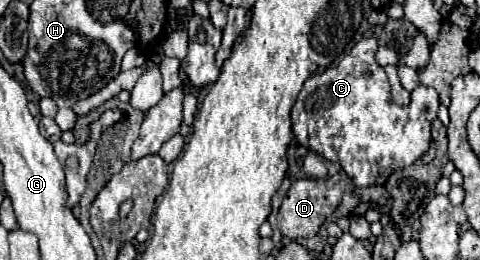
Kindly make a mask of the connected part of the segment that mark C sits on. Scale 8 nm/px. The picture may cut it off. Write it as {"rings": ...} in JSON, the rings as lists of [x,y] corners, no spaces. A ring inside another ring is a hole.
{"rings":[[[375,36],[359,40],[337,66],[305,80],[291,110],[299,144],[331,162],[339,162],[357,186],[385,184],[393,172],[421,158],[431,144],[429,128],[439,110],[437,92],[423,84],[413,90],[409,106],[395,104],[385,70],[375,62],[375,52]]]}

